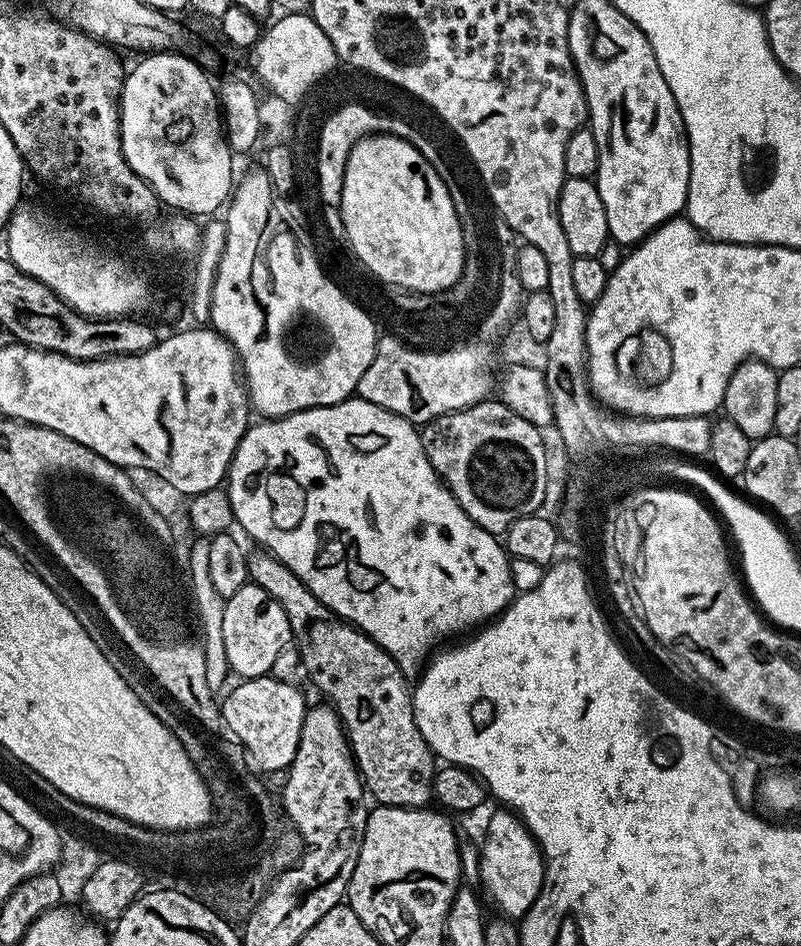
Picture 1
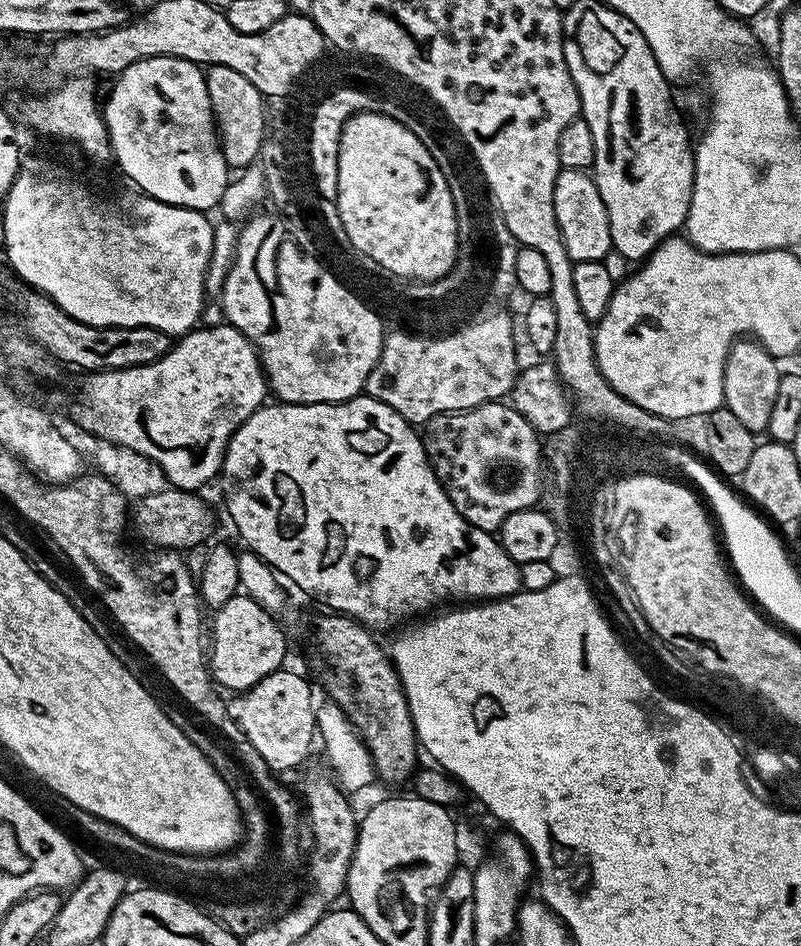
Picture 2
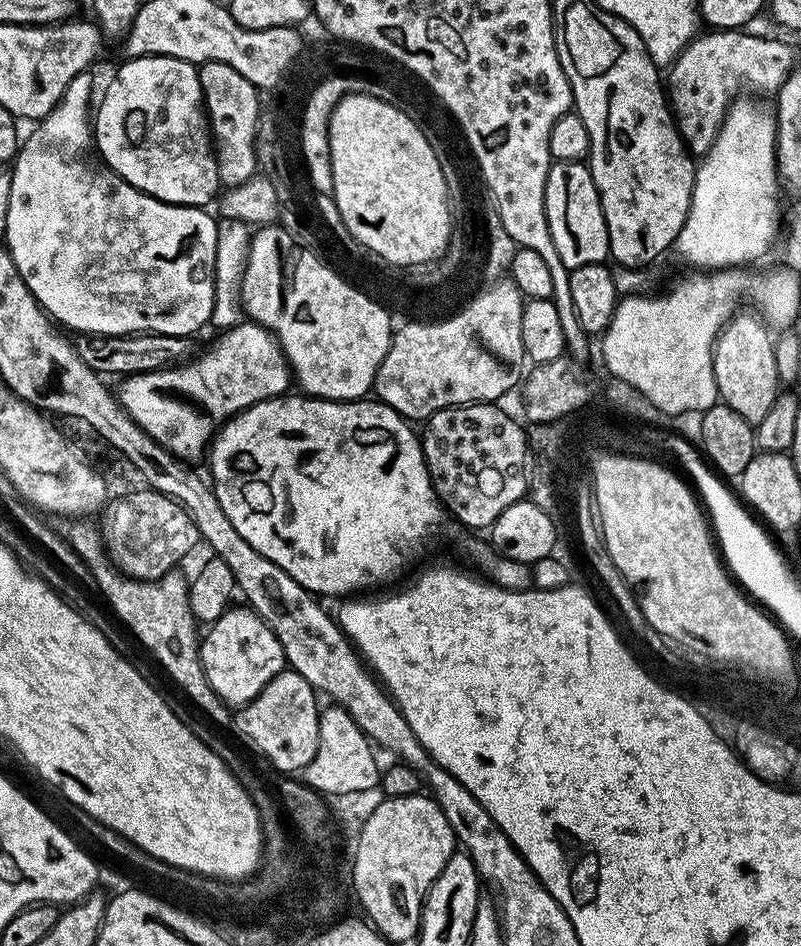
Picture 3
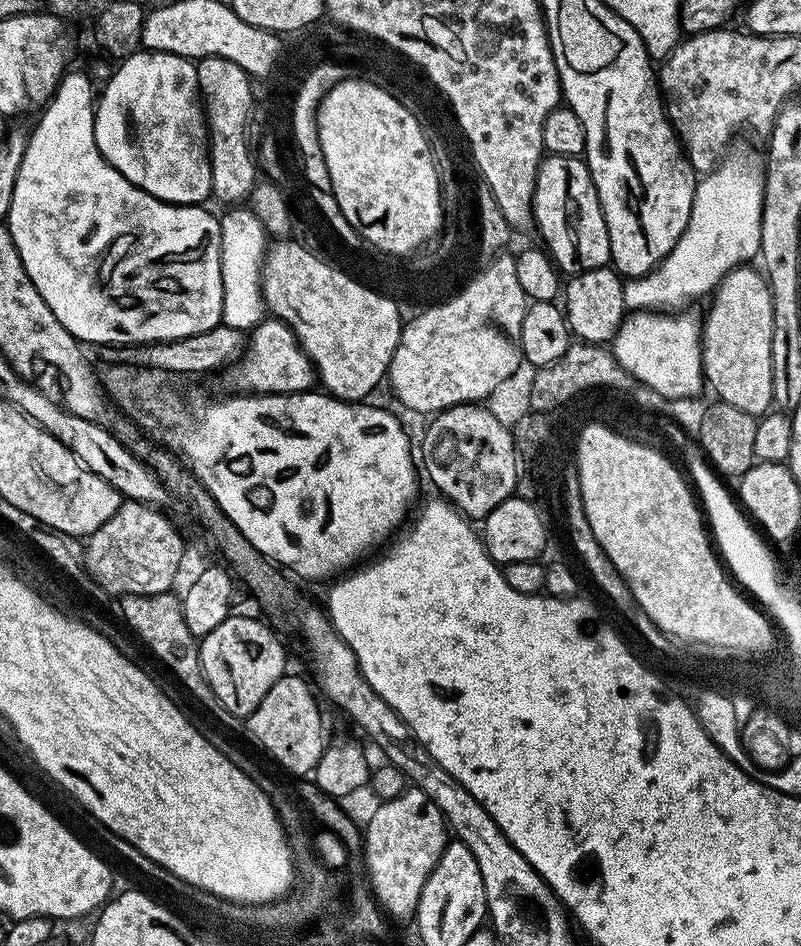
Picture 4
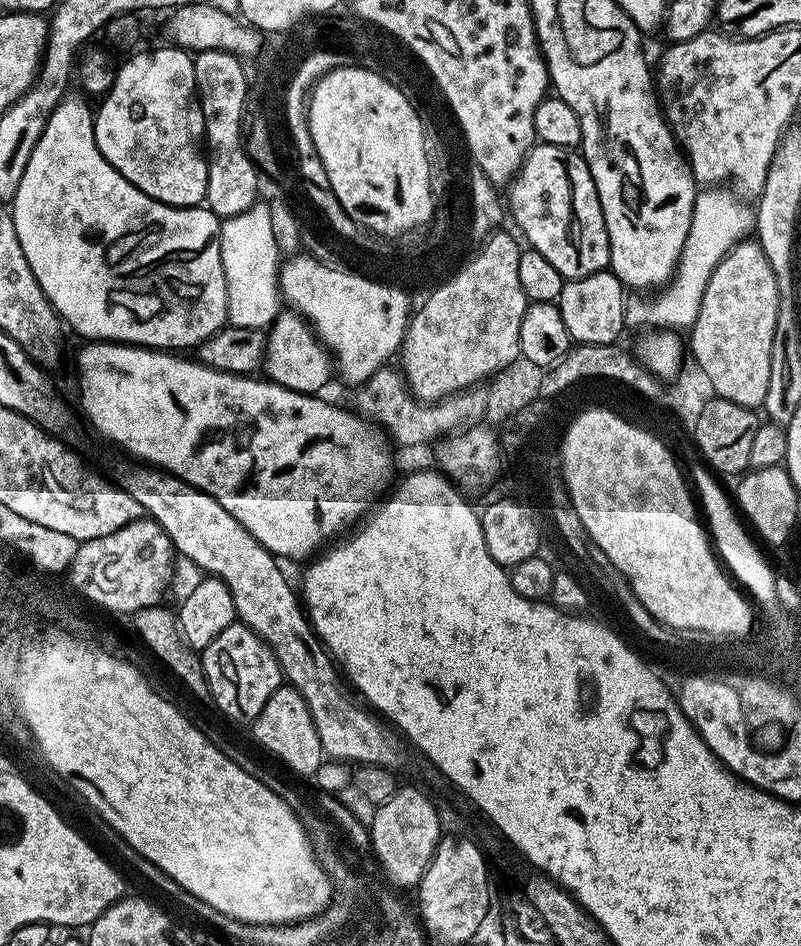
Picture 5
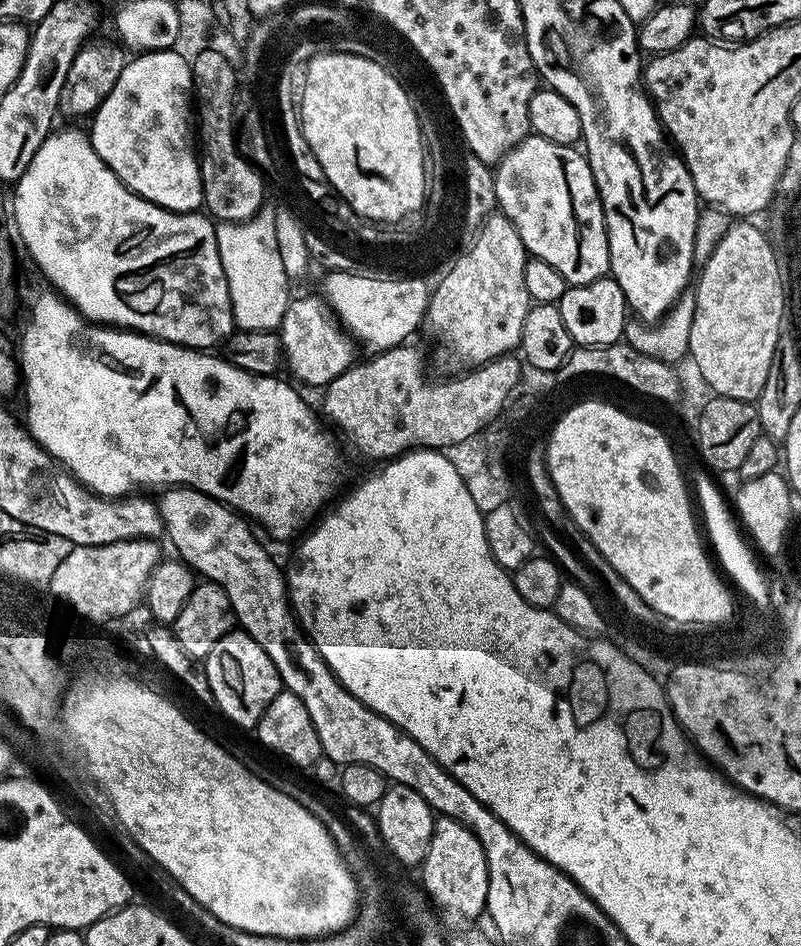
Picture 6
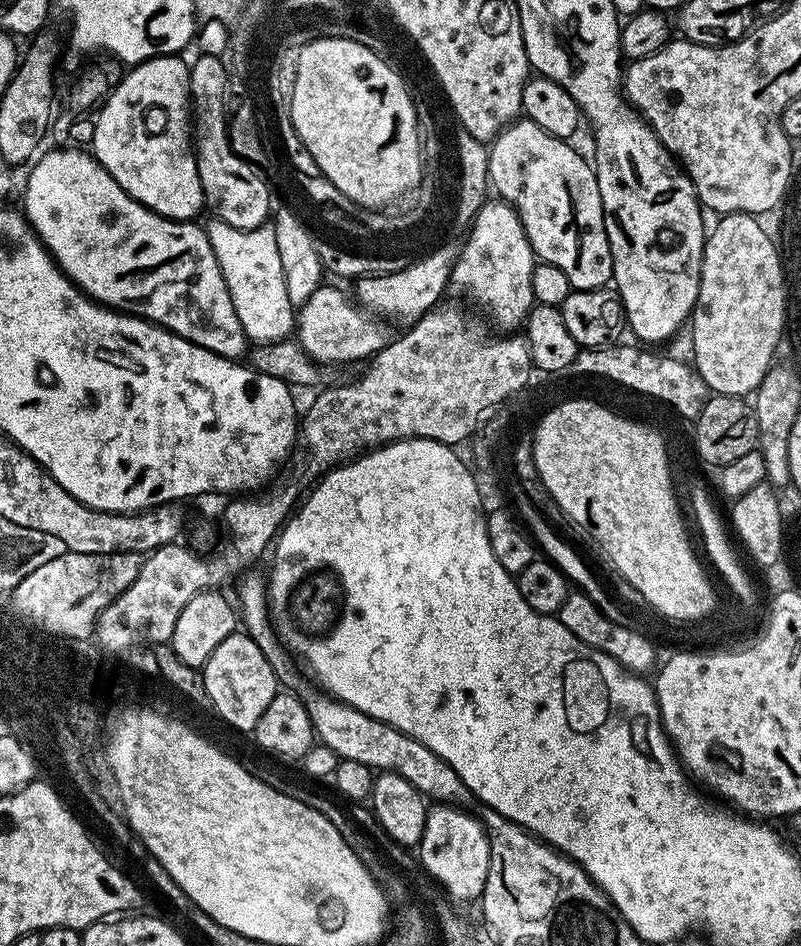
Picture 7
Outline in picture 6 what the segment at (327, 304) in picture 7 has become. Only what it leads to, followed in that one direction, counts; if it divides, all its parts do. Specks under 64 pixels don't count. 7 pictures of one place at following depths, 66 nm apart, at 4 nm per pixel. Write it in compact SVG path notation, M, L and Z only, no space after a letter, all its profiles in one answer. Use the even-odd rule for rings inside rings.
M319 295L300 296L289 299L288 309L282 318L280 341L284 347L286 368L289 368L304 384L313 384L317 390L323 389L338 374L357 363L357 341L342 327L331 308Z

